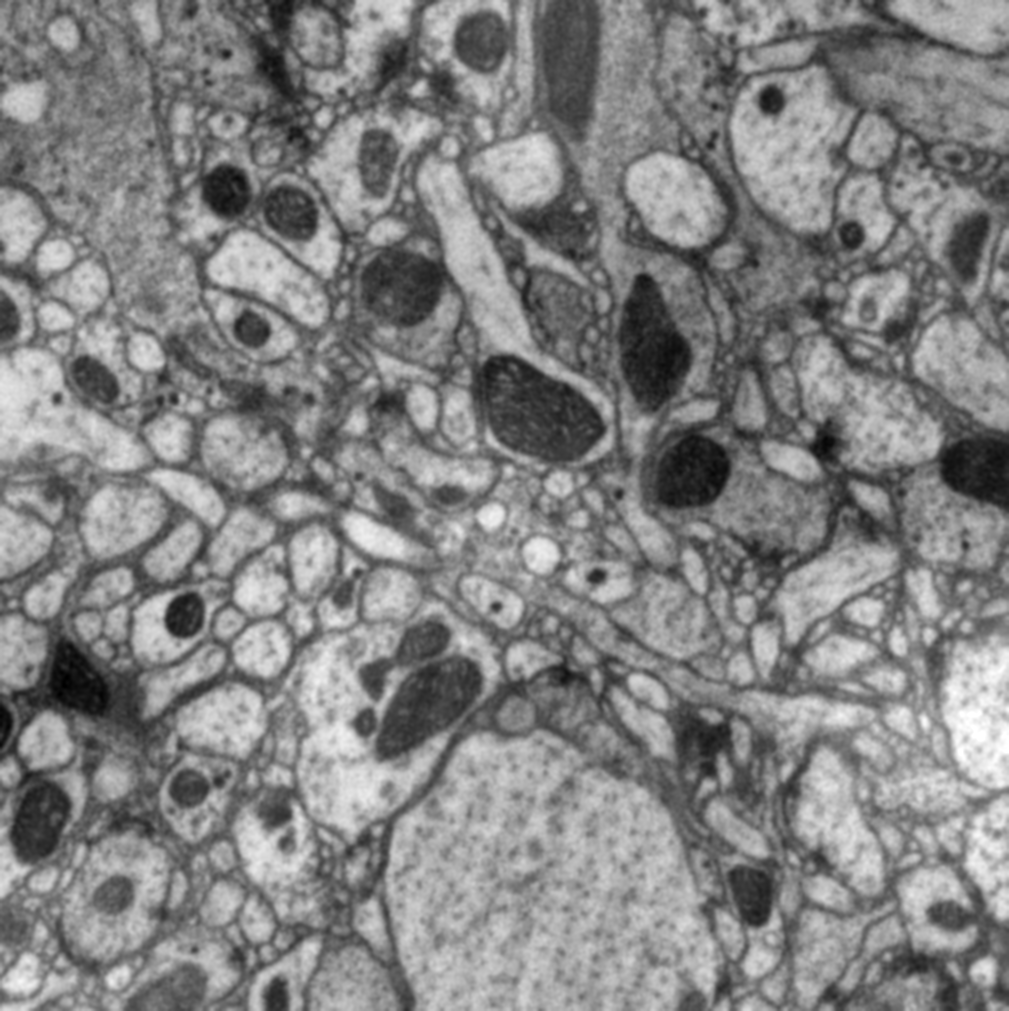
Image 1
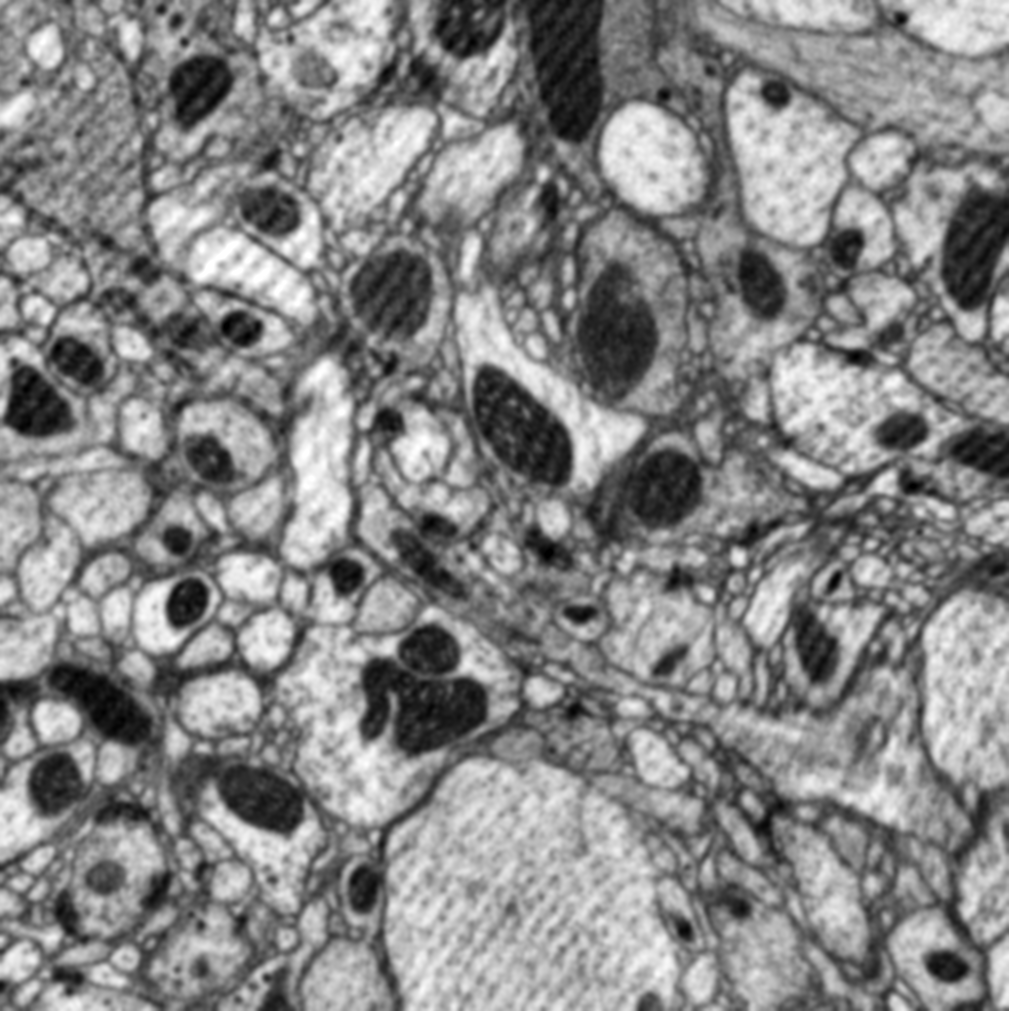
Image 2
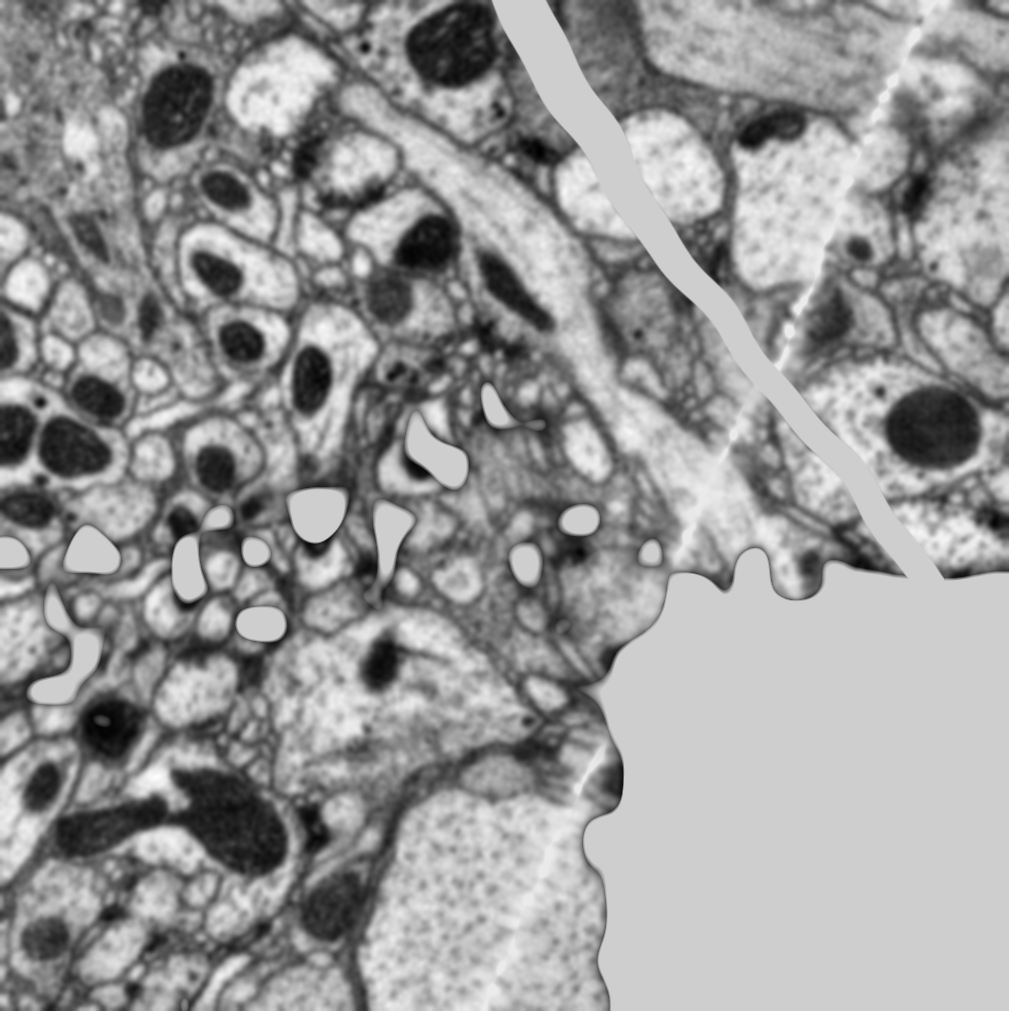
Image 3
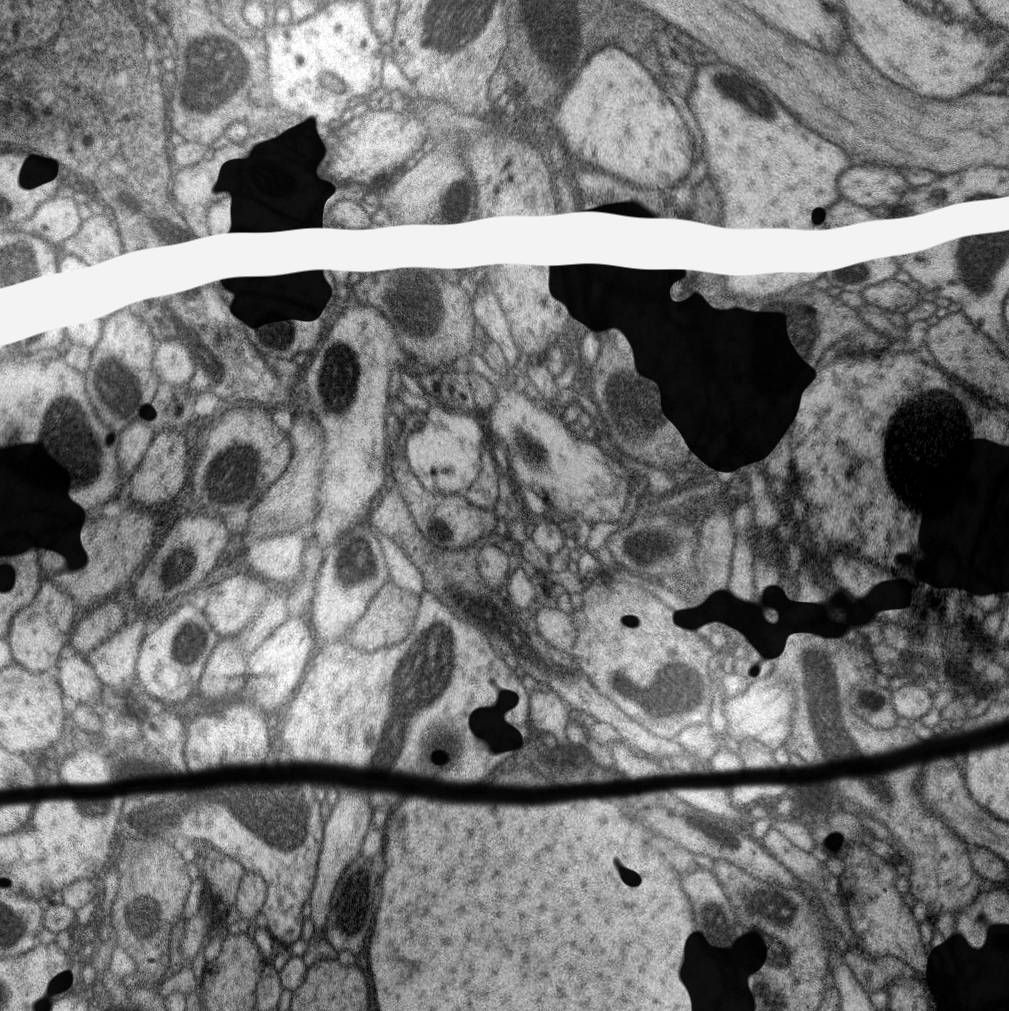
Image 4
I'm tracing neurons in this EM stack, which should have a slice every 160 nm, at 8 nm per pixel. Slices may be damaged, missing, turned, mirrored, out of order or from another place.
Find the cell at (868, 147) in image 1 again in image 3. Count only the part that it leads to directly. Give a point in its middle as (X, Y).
(882, 155)

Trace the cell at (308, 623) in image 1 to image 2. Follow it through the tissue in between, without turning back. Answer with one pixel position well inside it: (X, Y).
(295, 596)

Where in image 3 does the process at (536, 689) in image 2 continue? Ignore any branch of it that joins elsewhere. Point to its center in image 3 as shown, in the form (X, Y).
(549, 696)

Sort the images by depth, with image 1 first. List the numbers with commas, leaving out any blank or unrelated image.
1, 2, 4, 3

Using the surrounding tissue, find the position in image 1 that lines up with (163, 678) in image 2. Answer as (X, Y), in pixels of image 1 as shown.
(167, 680)

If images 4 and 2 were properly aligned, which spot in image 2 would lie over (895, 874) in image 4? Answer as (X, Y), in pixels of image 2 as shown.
(858, 885)

